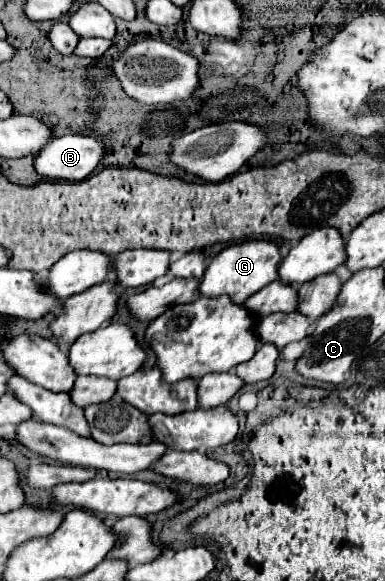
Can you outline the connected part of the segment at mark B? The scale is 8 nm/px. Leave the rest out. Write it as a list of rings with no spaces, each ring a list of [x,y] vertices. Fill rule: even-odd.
[[[63,135],[53,139],[35,157],[35,169],[43,177],[83,181],[89,177],[109,149],[87,135]]]

